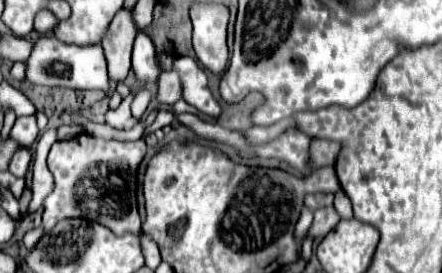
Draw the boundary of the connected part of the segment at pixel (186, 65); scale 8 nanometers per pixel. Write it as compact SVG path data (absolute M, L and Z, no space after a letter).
M173 56L173 58L174 68L180 72L180 80L182 80L182 88L184 88L184 100L208 116L218 116L220 106L208 90L204 69L199 68L195 59L190 56Z

